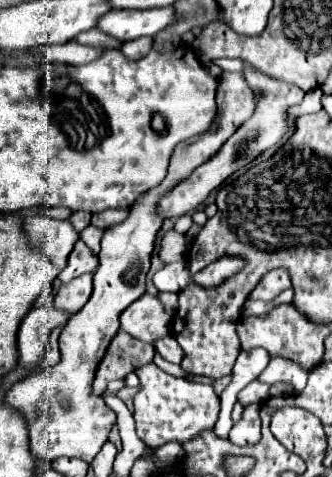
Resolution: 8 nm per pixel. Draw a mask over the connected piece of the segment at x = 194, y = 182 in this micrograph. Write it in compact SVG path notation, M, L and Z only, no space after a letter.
M247 69L245 71L245 81L249 85L249 89L255 95L255 111L253 115L241 123L237 127L237 131L225 141L225 145L221 145L221 149L215 153L213 159L209 159L205 165L197 167L189 179L185 179L181 185L177 185L159 205L159 213L163 217L181 217L187 213L197 211L199 207L205 205L205 199L209 197L209 193L219 187L229 175L233 175L235 171L239 171L241 167L249 165L253 159L257 159L263 151L271 149L273 145L289 139L293 135L293 127L289 127L289 107L291 105L299 105L303 101L303 91L297 89L295 85L283 83L279 79L271 79L269 75L257 71L257 69Z

